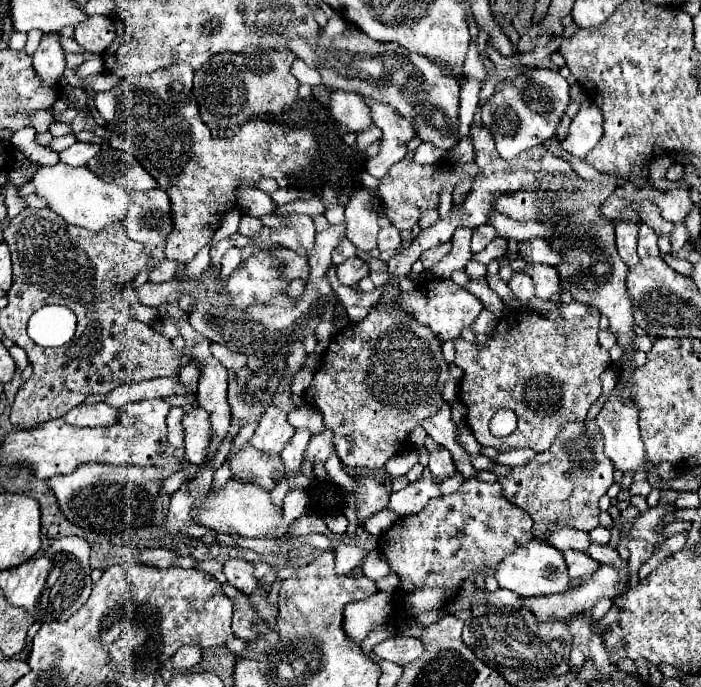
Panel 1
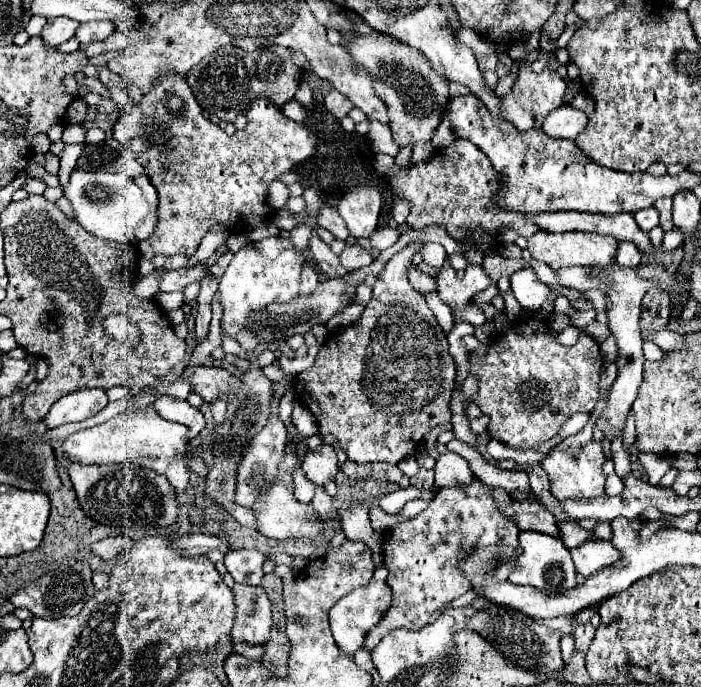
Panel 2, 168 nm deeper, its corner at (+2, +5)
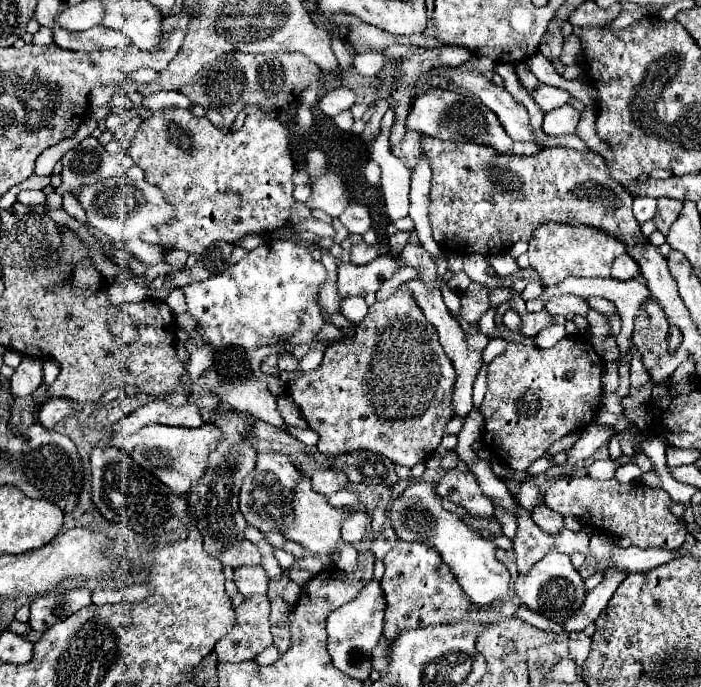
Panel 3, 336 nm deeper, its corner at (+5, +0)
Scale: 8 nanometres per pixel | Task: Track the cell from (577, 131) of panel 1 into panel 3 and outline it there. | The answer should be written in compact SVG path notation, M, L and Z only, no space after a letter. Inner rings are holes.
M565 104L565 106L559 106L545 114L543 132L549 136L573 134L577 122L579 122L579 112L571 104Z

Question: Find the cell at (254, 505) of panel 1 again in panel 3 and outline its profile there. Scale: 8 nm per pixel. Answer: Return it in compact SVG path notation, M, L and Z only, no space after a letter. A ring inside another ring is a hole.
M301 476L299 486L295 488L295 500L293 500L293 510L295 510L295 522L291 524L289 530L283 532L283 536L291 542L297 542L301 546L305 546L307 550L315 552L315 554L331 554L337 548L337 542L341 540L341 524L353 514L351 508L335 508L327 502L327 498L323 494L313 492L311 482L307 476Z

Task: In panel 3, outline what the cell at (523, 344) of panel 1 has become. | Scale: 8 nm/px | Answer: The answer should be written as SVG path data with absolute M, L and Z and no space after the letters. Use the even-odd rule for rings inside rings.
M567 336L545 350L523 342L509 344L509 348L489 364L487 372L487 394L479 408L485 416L485 446L495 456L499 456L511 470L527 470L537 458L545 454L545 450L553 442L591 424L591 420L597 416L601 408L601 372L603 360L597 356L597 352L585 336Z

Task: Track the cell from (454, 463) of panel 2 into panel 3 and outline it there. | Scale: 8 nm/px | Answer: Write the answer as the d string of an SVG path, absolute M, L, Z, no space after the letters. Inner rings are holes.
M449 470L445 478L437 484L435 492L447 500L451 500L455 506L465 508L469 514L477 516L493 516L493 504L479 492L479 484L471 472L463 474L459 470Z

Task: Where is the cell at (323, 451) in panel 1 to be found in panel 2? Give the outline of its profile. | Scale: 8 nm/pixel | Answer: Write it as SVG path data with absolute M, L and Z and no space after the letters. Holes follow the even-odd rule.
M324 443L316 449L308 449L308 453L302 461L302 469L304 469L306 477L314 483L324 485L326 481L332 481L338 471L338 459L336 459L334 447Z

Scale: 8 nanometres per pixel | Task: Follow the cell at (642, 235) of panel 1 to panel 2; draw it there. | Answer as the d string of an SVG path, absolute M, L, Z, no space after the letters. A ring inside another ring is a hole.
M648 207L648 209L642 209L642 211L634 213L634 219L636 219L640 231L650 233L658 225L658 211L654 207Z

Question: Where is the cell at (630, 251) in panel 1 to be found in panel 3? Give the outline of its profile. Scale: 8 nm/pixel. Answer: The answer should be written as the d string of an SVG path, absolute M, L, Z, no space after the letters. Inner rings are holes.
M623 254L623 256L613 260L611 276L615 280L631 280L631 278L639 276L639 264L629 254Z

